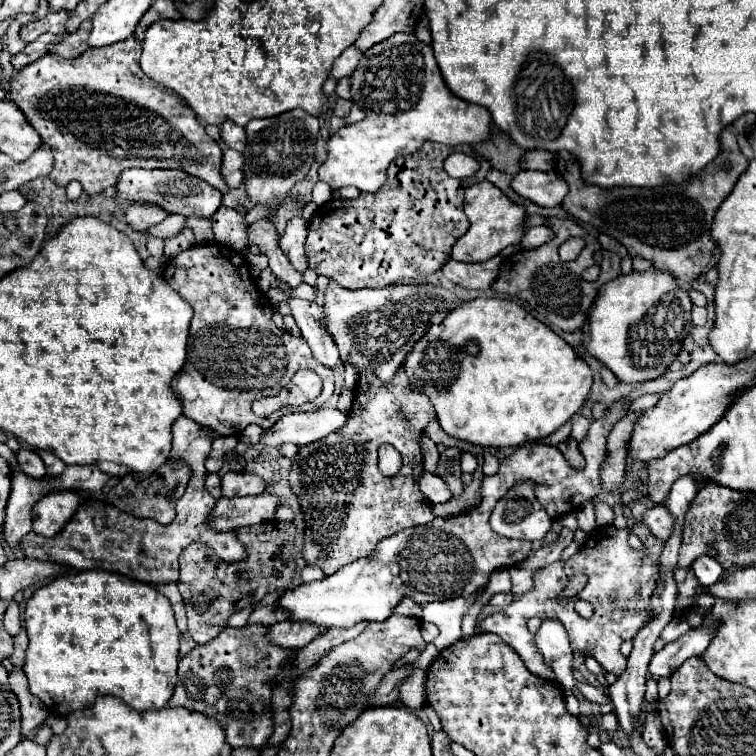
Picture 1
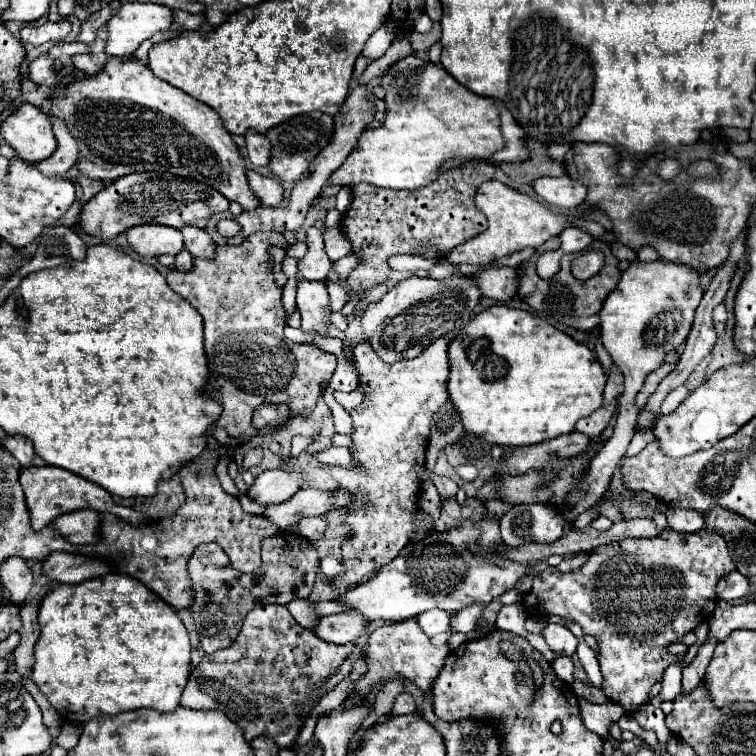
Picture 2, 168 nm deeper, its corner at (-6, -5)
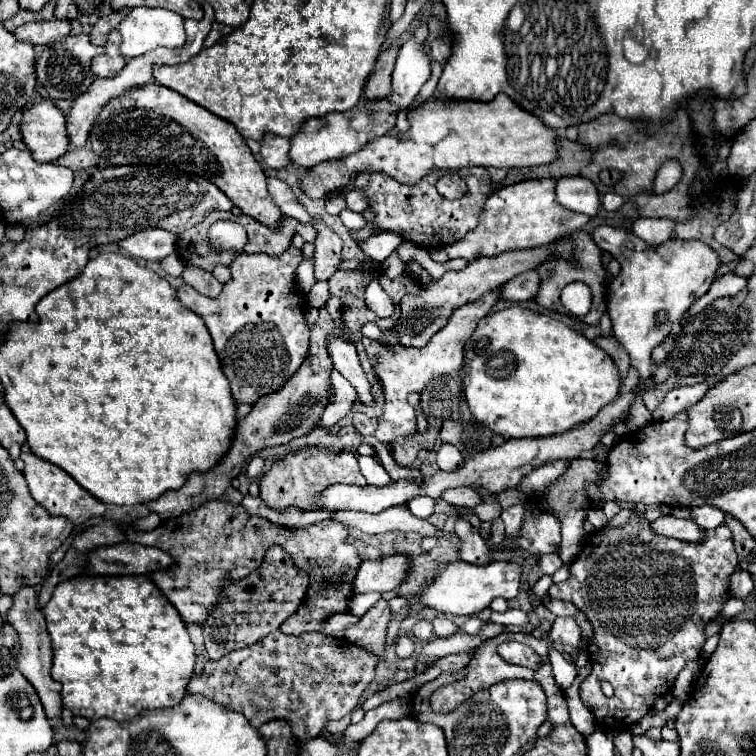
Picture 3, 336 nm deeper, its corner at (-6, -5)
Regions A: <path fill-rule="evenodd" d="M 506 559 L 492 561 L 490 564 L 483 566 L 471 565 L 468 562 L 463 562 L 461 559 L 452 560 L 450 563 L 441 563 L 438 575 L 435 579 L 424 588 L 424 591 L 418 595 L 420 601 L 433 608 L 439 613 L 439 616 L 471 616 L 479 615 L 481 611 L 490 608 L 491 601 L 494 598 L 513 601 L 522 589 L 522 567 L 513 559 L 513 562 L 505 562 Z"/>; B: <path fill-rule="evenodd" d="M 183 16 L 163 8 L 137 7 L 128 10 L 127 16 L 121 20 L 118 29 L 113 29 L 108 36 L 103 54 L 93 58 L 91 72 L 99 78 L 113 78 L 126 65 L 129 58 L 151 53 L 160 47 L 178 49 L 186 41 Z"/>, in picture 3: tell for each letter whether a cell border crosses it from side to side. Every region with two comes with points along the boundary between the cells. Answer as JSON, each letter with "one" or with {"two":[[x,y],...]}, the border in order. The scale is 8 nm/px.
{"A":"one","B":{"two":[[118,29],[121,37],[119,51],[126,60]]}}

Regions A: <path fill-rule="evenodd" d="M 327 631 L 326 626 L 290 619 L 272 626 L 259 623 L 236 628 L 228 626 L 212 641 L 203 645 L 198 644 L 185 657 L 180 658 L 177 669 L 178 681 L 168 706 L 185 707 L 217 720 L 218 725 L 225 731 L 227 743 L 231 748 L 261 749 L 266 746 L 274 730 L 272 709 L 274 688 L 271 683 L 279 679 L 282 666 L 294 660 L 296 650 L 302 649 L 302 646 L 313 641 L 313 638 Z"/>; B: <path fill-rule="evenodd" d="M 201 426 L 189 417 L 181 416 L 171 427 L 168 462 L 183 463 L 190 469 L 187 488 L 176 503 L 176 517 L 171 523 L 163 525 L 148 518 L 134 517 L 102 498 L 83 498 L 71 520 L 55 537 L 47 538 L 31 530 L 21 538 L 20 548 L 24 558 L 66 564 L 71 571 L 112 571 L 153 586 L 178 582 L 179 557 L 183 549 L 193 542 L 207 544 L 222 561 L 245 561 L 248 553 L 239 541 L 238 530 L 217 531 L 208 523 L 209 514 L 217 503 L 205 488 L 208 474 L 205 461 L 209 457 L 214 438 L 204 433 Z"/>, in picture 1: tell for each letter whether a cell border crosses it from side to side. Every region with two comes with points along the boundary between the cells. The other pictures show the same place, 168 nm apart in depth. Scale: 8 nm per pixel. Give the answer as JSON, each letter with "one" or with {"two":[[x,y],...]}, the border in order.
{"A":{"two":[[270,626],[266,632],[266,637],[272,643],[295,650]]},"B":"one"}

